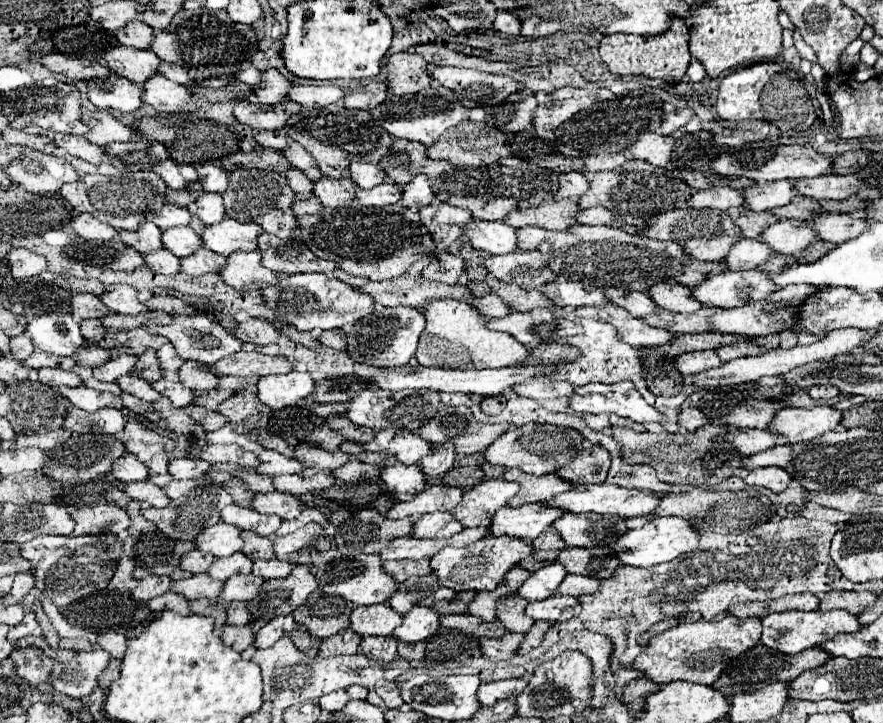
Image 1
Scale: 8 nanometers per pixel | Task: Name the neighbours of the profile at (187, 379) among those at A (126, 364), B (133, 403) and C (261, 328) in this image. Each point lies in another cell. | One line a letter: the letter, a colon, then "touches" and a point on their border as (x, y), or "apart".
A: apart
B: apart
C: apart

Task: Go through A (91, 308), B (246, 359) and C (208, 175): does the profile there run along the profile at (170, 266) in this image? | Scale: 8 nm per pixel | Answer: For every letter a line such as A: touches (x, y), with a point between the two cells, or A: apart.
A: apart
B: apart
C: apart

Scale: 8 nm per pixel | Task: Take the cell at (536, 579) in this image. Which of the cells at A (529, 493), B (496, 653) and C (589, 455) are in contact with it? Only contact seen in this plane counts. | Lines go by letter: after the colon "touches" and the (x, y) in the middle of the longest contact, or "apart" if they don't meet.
A: apart
B: apart
C: apart

